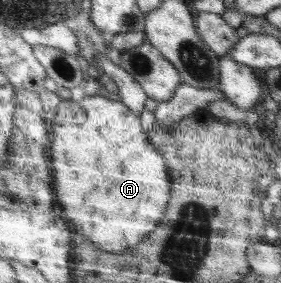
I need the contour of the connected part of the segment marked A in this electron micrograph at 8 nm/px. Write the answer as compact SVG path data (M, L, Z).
M100 94L93 95L92 98L85 98L85 100L81 100L81 102L75 101L75 103L73 103L73 101L63 101L57 114L54 115L51 121L54 140L51 149L51 160L55 177L57 177L57 185L55 185L55 187L57 187L59 201L65 203L65 209L67 209L67 211L60 209L62 213L65 213L65 216L69 217L75 225L79 225L79 231L81 231L81 233L85 233L95 245L99 245L100 248L105 251L123 253L143 243L148 236L160 226L163 219L165 219L165 211L167 211L167 207L169 207L169 199L171 199L173 185L171 185L171 177L169 177L171 167L167 164L167 158L154 146L150 140L150 134L143 129L140 113L135 112L126 103L108 99Z

